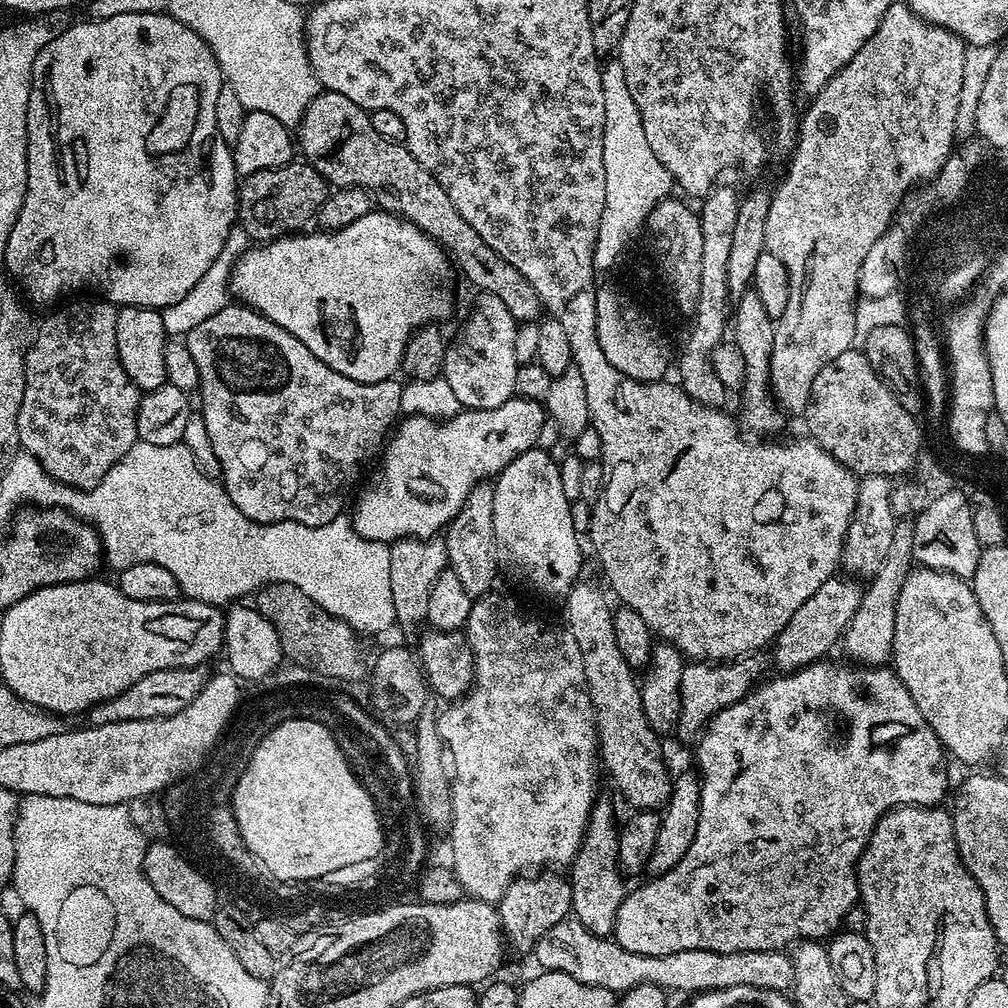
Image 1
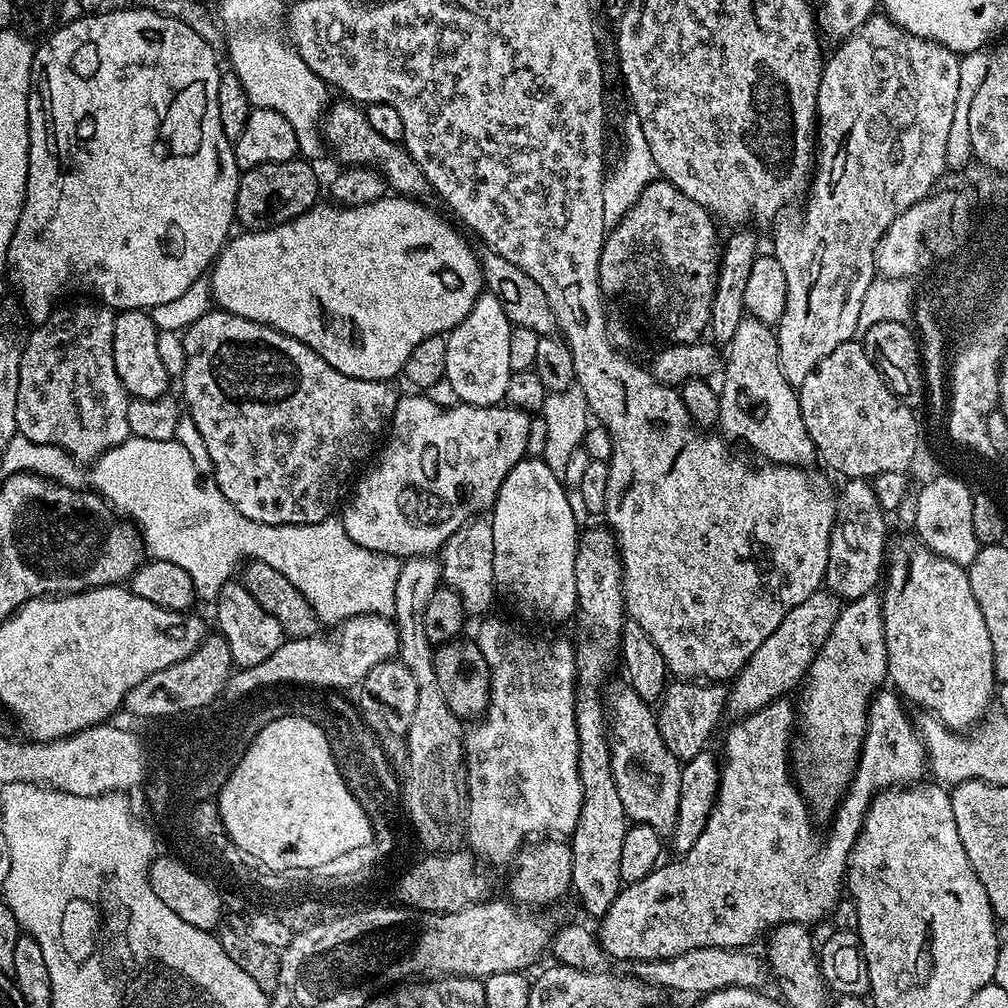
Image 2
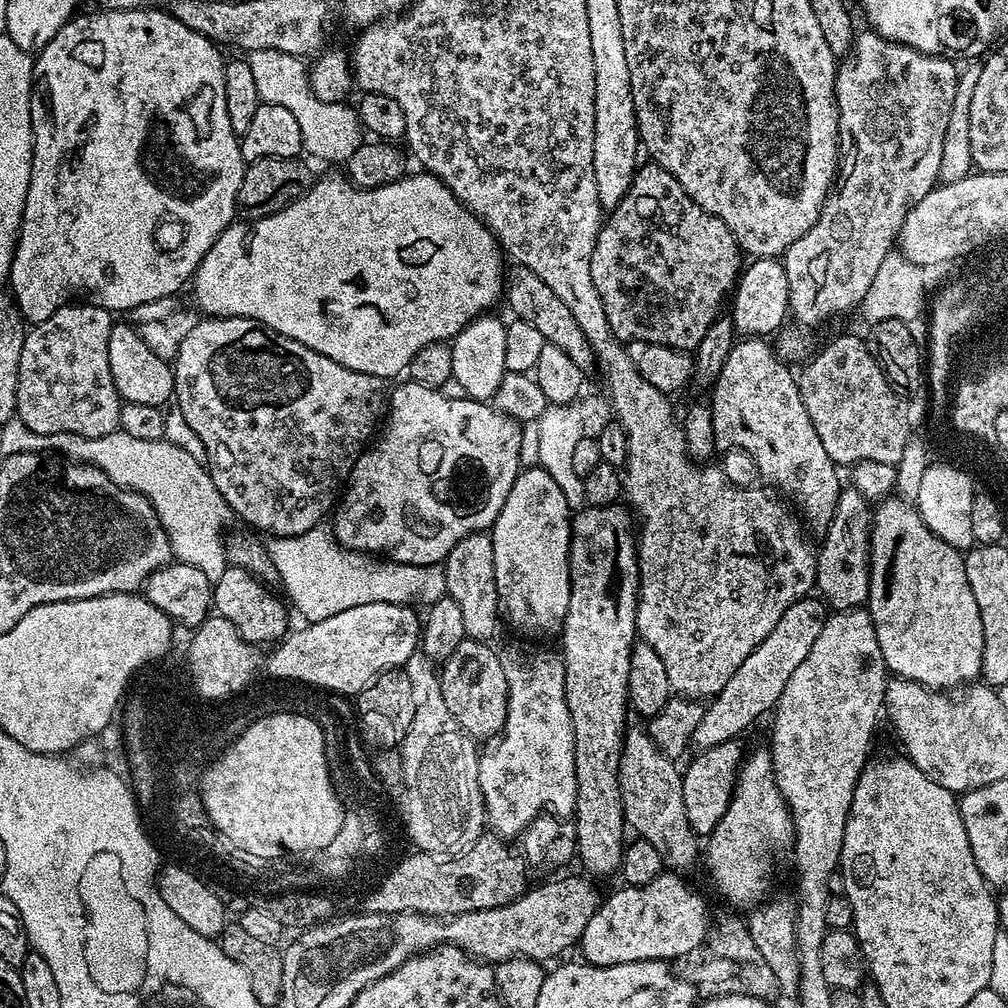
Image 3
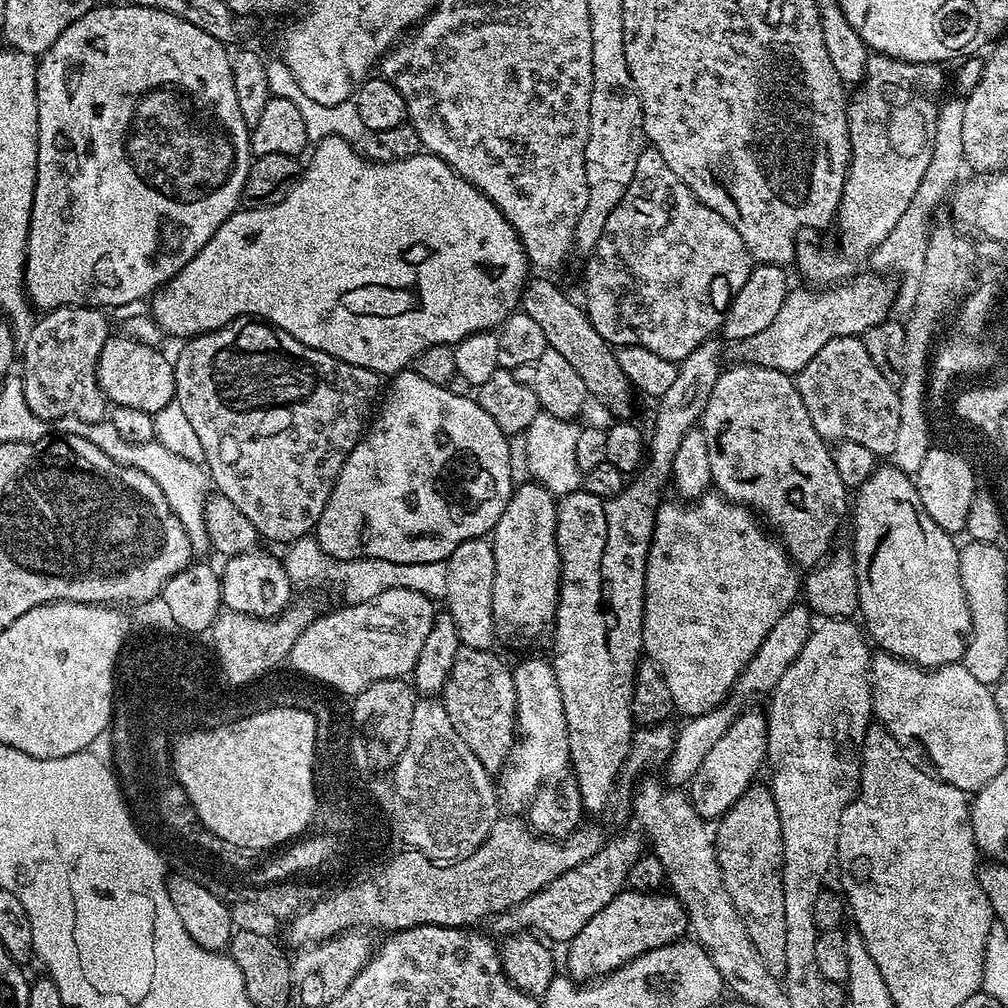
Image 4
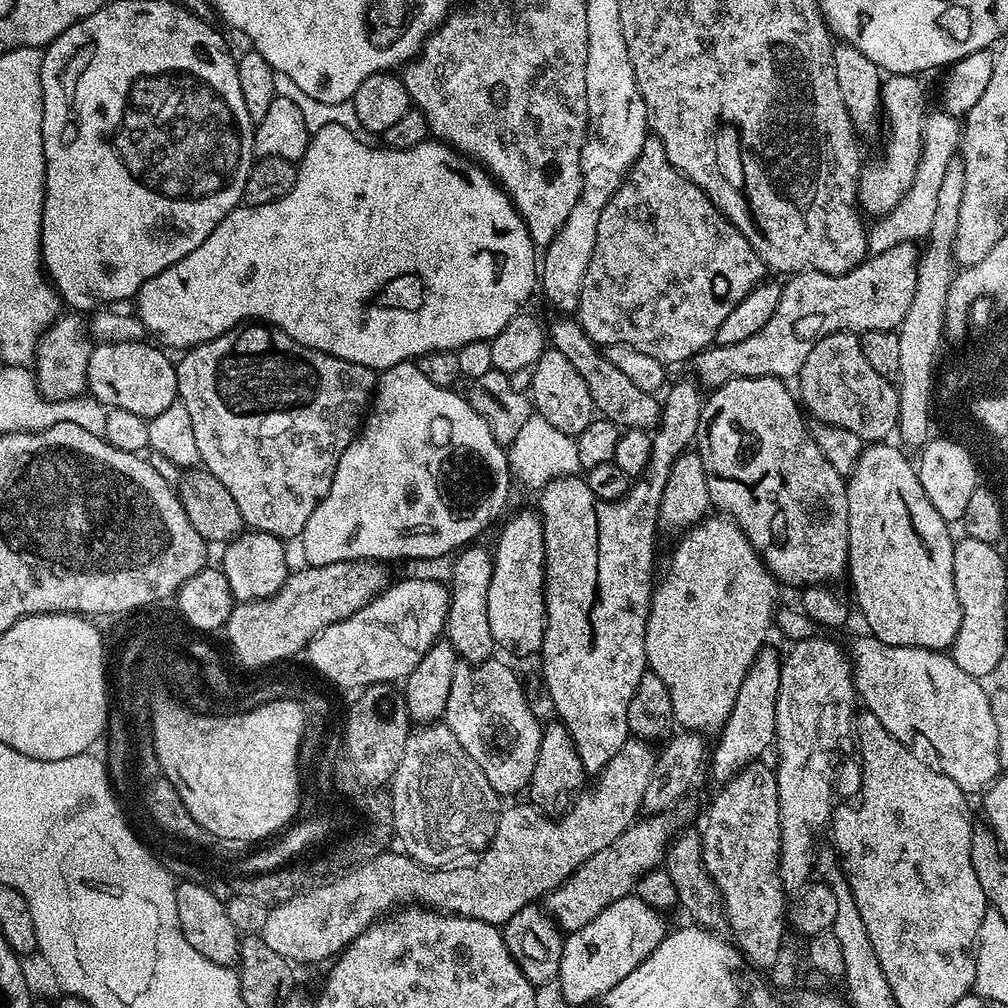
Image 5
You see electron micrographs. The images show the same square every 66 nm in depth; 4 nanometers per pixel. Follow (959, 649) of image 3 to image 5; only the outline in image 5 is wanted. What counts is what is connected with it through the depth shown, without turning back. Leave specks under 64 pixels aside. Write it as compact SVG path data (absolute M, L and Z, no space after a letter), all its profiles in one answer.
M892 442L869 443L863 449L861 456L857 460L856 468L847 477L848 485L848 570L847 579L852 579L852 592L856 595L856 604L860 607L860 612L864 615L864 620L868 623L867 631L876 636L882 642L890 646L914 646L915 648L935 648L937 650L951 649L952 643L956 640L958 630L962 626L962 606L958 602L958 594L954 586L954 536L948 533L949 521L934 510L930 498L926 498L926 490L922 490L920 473L903 456L901 449Z

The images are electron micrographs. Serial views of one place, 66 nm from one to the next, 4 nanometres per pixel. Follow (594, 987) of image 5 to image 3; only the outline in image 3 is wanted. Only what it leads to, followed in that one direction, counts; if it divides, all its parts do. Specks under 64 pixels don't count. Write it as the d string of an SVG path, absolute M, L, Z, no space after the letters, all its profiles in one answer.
M671 870L665 871L654 882L646 886L620 886L617 892L612 892L600 901L600 909L586 922L586 930L580 935L578 952L581 952L587 963L605 968L615 964L625 964L631 960L666 960L673 961L674 956L684 956L707 941L710 931L708 920L708 904L696 892L688 889L683 875Z

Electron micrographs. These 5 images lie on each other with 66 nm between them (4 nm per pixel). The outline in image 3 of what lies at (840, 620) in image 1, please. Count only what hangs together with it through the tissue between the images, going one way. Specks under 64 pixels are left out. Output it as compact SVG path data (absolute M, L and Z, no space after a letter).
M809 594L794 602L790 610L778 618L778 626L774 626L774 630L770 630L770 634L766 634L764 641L752 651L750 658L738 666L730 682L726 682L719 694L707 701L702 722L698 722L698 730L694 730L691 743L700 750L718 746L727 740L743 737L743 732L759 716L767 717L775 709L778 698L782 698L782 690L786 690L790 674L794 674L794 669L806 659L806 654L810 654L810 646L814 646L818 634L822 634L825 619L823 599Z

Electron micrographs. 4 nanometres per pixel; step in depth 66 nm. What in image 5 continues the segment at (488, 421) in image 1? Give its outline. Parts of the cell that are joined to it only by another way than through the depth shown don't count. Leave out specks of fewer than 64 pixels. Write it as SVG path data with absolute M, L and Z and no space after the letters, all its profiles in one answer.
M409 362L407 364L395 364L389 368L383 369L379 373L376 381L376 391L370 401L370 411L367 413L366 419L363 421L362 427L359 432L356 433L354 439L350 442L350 446L346 446L346 450L342 454L342 458L338 458L338 470L334 470L334 482L330 486L330 490L326 494L326 498L322 498L322 502L318 502L318 506L314 510L314 514L310 514L310 522L306 522L304 527L304 534L302 537L302 543L304 543L304 556L307 563L311 566L326 566L330 562L346 562L347 560L378 560L381 562L393 562L392 560L401 560L401 562L407 562L414 559L430 559L438 558L440 555L452 554L457 550L463 549L465 546L471 545L472 540L500 511L504 508L504 503L508 500L508 487L514 484L514 477L511 472L508 471L508 454L505 445L500 444L494 438L494 434L490 434L490 426L486 426L486 422L474 411L474 406L470 406L470 402L463 395L459 396L459 391L443 388L442 386L434 386L434 382L430 382L422 374L422 370L418 370L418 366L415 362Z

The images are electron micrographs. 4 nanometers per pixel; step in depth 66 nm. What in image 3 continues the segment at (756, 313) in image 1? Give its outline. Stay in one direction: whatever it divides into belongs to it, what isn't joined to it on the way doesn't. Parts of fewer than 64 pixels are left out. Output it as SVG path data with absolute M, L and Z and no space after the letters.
M744 338L730 350L722 370L716 376L715 384L710 389L714 438L723 447L725 444L728 448L736 447L748 452L749 458L756 463L761 478L769 480L764 482L773 489L781 488L776 490L785 497L792 496L791 503L798 509L803 523L809 529L812 527L823 530L834 518L834 510L838 506L838 498L842 491L840 476L836 473L838 465L831 460L829 454L826 454L826 449L822 446L817 431L814 430L814 423L807 413L806 406L803 405L802 394L799 393L797 377L794 372L792 376L791 370L788 369L791 367L777 355L773 345L768 343L769 341L764 338Z

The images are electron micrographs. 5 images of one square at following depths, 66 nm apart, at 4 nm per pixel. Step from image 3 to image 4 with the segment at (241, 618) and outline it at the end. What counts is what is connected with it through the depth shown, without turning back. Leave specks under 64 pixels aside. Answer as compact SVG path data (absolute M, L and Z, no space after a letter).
M253 550L237 556L227 557L223 561L224 572L219 573L220 598L223 607L229 612L241 612L267 620L280 615L289 604L293 603L294 585L284 568L284 561L278 555Z

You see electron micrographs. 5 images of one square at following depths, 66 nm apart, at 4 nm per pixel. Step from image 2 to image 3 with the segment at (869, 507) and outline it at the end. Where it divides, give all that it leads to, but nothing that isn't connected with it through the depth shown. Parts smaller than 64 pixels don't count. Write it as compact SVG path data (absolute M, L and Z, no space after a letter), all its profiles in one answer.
M854 487L843 489L834 510L834 518L823 529L824 545L816 553L815 591L829 609L845 612L851 608L863 608L870 594L869 544L872 543L873 505Z

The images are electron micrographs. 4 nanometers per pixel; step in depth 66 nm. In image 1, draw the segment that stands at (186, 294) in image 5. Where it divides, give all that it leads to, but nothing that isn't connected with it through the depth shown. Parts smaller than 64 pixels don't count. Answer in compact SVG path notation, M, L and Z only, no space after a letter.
M373 210L362 218L350 222L350 226L345 228L319 231L312 232L309 236L304 236L305 234L283 236L277 240L269 240L263 246L249 247L247 252L238 257L233 266L231 295L239 303L261 312L270 322L282 326L282 330L294 334L294 338L298 338L298 342L302 342L306 346L306 350L310 350L310 354L314 354L314 358L326 362L326 366L330 366L330 370L338 370L338 374L346 374L346 378L354 378L354 382L377 384L383 380L391 380L401 371L406 344L412 333L426 324L444 322L444 319L451 314L452 303L456 300L452 287L456 284L456 278L458 280L457 269L448 252L436 238L428 236L414 222L405 220L404 217L394 213Z

